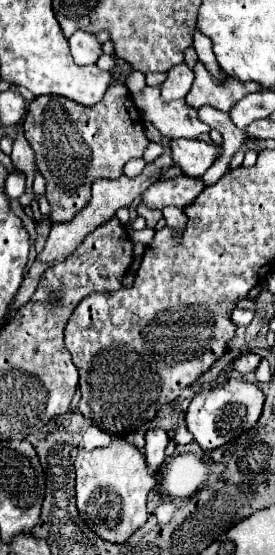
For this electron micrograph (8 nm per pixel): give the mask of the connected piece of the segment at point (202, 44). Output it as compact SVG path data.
M198 28L192 32L192 42L194 42L192 46L194 46L200 62L204 62L208 66L208 70L212 70L212 76L216 76L216 80L224 80L224 72L216 64L216 56L212 52L212 44L210 44L210 40Z

